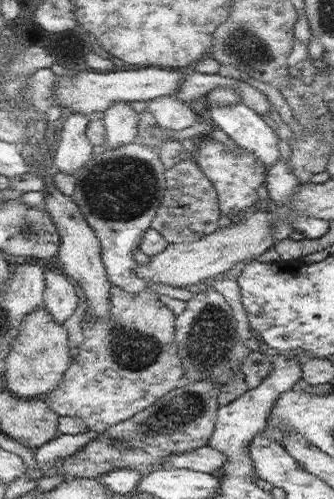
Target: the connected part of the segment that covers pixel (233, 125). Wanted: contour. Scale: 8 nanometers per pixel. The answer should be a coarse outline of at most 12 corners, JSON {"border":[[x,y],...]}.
{"border":[[244,102],[209,107],[214,127],[258,155],[268,173],[278,133]]}

